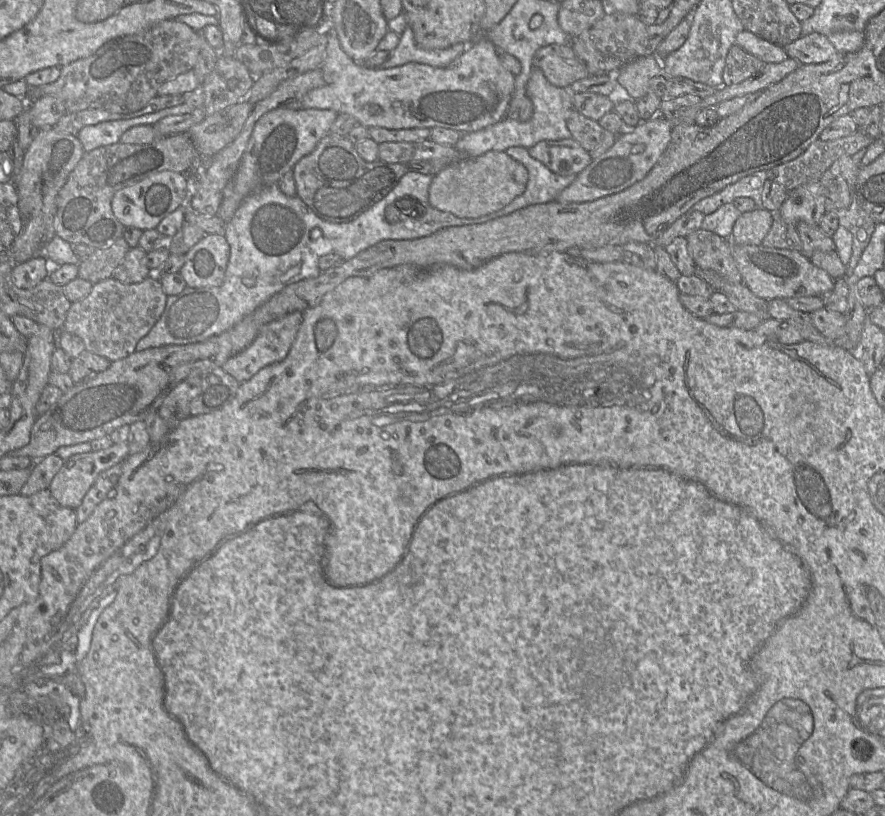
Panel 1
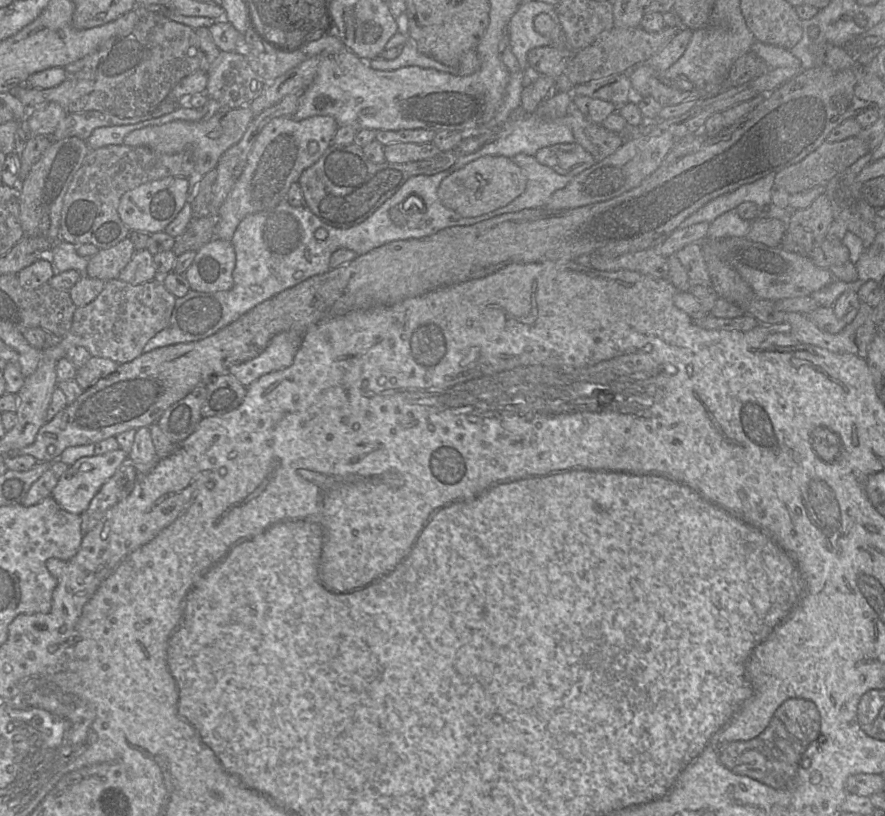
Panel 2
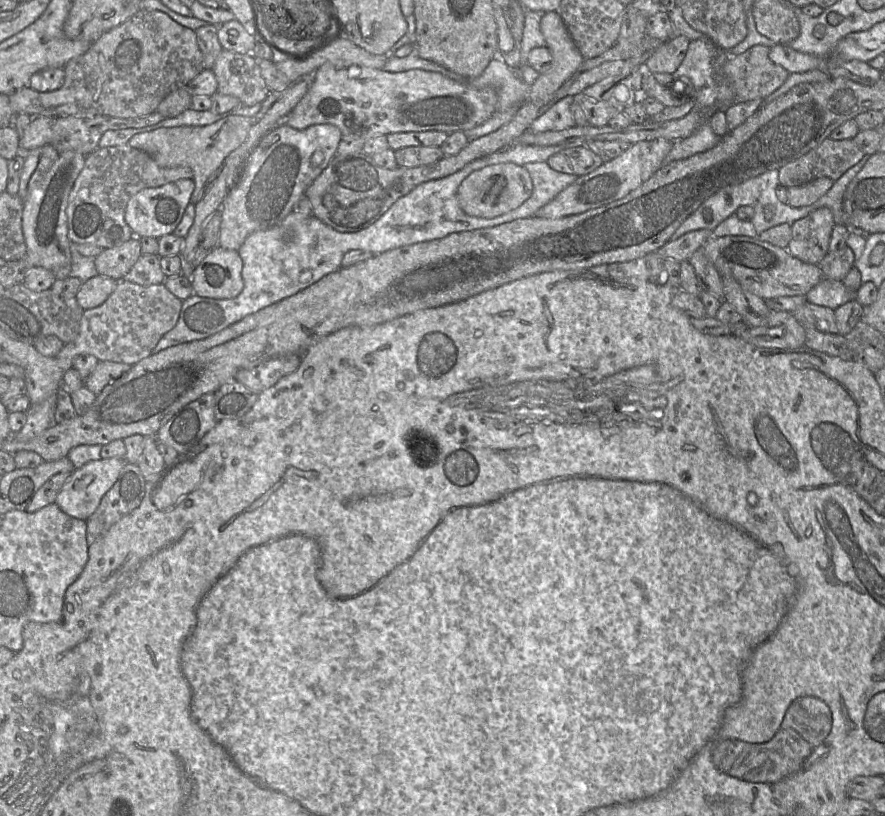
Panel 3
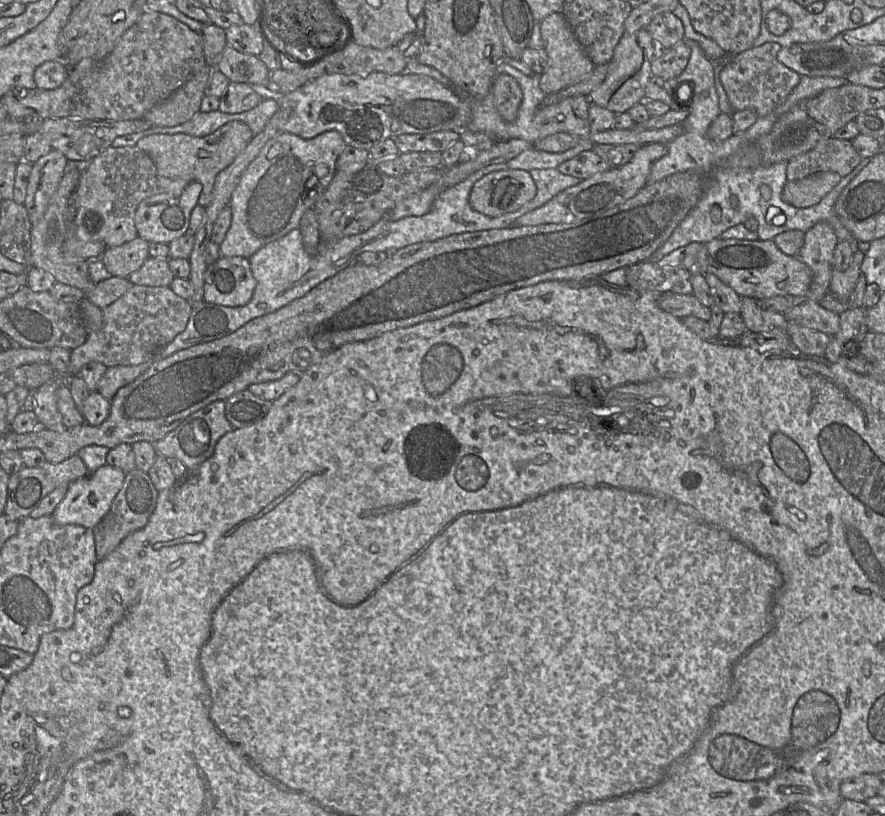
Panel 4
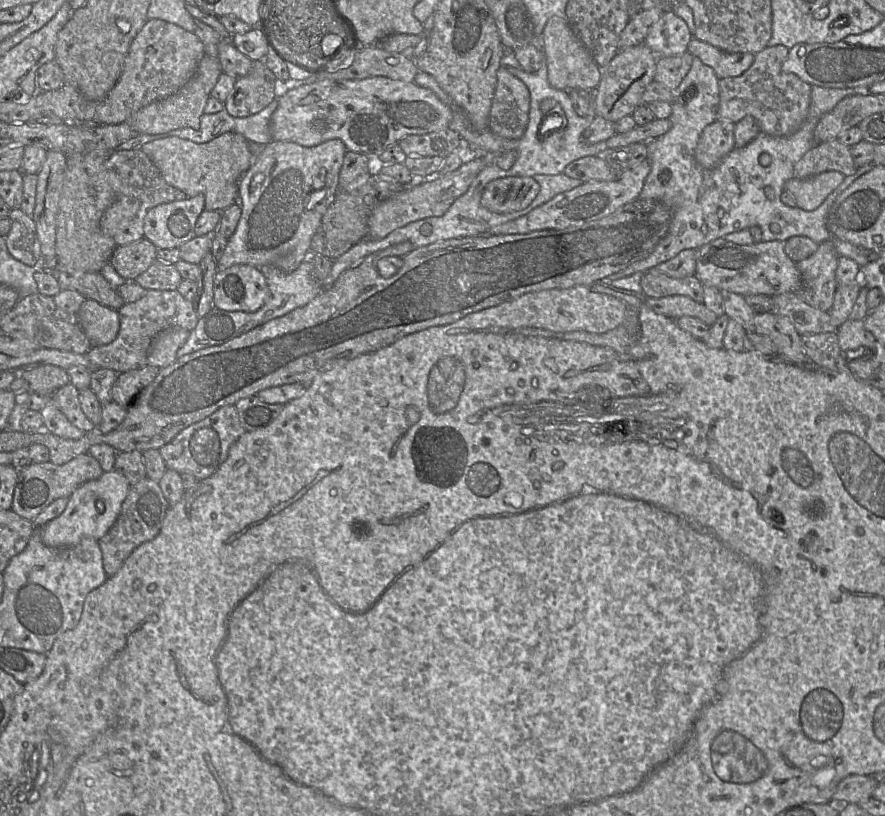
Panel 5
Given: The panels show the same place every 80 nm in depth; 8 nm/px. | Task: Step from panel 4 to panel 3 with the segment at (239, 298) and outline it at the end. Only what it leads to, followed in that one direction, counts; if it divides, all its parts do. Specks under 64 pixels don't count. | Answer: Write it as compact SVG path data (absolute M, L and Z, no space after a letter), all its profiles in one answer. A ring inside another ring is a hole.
M216 246L193 270L193 292L213 299L235 298L244 287L242 268L243 261L236 250Z

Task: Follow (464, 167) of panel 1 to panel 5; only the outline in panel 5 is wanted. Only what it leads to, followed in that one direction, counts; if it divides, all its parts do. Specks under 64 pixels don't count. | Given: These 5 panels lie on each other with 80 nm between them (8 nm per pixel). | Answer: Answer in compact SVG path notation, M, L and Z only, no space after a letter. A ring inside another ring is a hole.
M533 177L498 178L486 185L481 205L494 213L511 213L528 207L540 190Z

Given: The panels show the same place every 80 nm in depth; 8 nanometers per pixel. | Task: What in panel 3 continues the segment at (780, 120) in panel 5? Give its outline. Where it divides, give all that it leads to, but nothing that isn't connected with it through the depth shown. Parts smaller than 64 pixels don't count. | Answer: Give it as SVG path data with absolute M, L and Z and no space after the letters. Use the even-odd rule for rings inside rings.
M756 45L738 55L728 55L723 73L735 93L735 102L765 99L790 73L769 59L769 47Z

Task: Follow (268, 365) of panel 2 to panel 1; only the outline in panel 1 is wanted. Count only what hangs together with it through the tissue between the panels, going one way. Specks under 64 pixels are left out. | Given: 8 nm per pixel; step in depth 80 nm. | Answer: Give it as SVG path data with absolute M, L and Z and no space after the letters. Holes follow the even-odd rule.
M295 311L266 324L246 349L229 358L221 368L242 383L263 367L284 360L295 340L302 318L303 312Z

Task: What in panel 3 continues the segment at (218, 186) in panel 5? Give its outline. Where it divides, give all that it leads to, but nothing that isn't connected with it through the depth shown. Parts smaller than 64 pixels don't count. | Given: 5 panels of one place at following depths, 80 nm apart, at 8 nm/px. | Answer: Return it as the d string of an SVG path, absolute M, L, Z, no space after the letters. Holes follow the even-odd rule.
M225 114L218 121L206 126L159 128L139 133L129 140L128 145L146 152L161 167L186 166L191 168L195 183L191 203L196 204L203 197L207 179L223 164L231 152L245 142L253 124L254 118Z

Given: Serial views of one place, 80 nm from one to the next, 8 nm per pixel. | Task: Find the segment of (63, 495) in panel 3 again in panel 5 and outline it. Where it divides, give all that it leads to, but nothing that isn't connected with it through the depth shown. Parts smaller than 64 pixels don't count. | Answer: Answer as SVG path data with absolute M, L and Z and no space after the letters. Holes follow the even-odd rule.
M115 469L105 471L98 479L85 482L68 498L60 516L38 528L42 542L48 547L60 548L76 545L84 537L99 540L116 522L129 486L127 478Z

